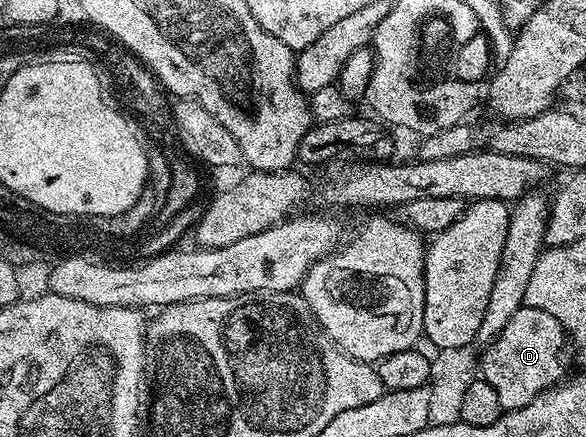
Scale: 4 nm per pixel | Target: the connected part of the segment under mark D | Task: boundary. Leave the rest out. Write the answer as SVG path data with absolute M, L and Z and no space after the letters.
M526 304L518 311L514 311L510 323L506 323L506 327L502 327L502 331L488 344L483 353L484 362L481 360L478 365L482 380L490 383L490 387L494 387L494 391L498 391L498 399L506 411L526 407L545 389L552 389L559 385L561 381L565 380L566 374L569 372L567 369L568 355L570 357L570 340L562 323L558 323L549 312L535 309Z

